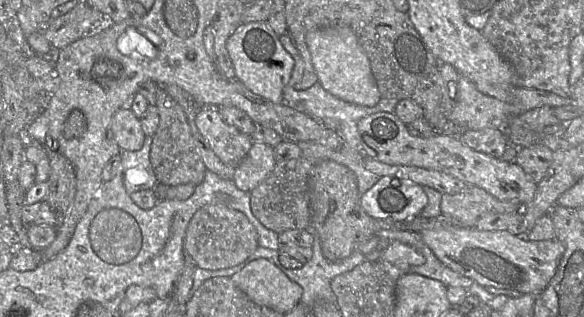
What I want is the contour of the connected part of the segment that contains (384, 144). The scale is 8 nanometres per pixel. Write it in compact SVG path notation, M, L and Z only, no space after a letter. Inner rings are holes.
M380 112L361 118L358 131L363 154L383 163L392 165L417 166L452 175L471 186L477 186L499 200L531 202L538 184L515 162L504 161L486 153L475 151L465 145L460 138L443 133L431 137L413 136L395 113Z

